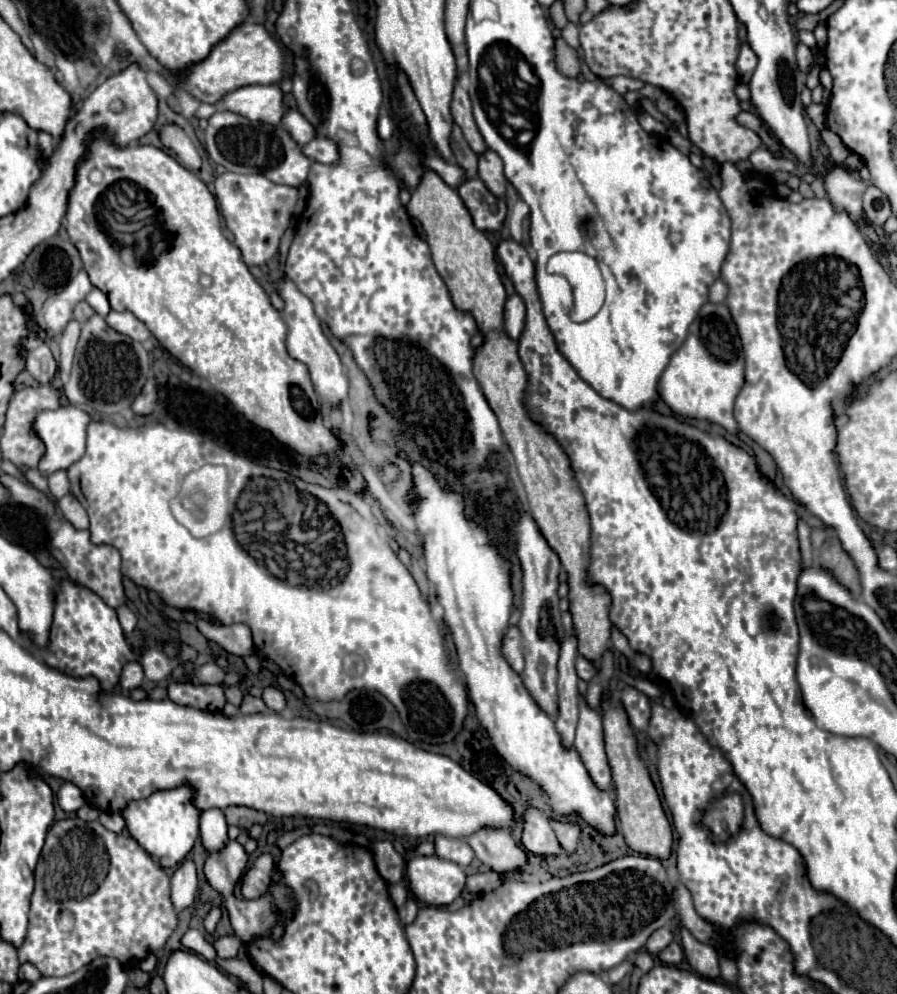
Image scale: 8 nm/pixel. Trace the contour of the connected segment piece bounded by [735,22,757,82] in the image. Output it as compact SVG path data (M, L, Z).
M739 22L739 38L741 38L741 46L739 46L739 56L737 56L735 68L737 68L739 80L749 82L751 74L753 74L753 70L757 66L757 56L753 54L749 42L745 42L745 26L741 26L741 22Z

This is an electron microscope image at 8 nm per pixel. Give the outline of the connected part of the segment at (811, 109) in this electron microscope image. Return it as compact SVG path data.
M809 104L807 106L807 116L815 122L815 126L819 128L819 130L823 130L825 128L825 104Z

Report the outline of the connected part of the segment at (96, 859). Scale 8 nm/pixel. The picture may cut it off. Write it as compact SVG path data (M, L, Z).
M67 818L61 822L55 822L47 834L43 852L39 856L37 868L35 868L35 892L31 898L31 912L29 912L29 926L27 926L27 936L25 942L19 948L19 960L21 962L31 962L43 976L67 976L75 970L79 970L81 966L89 964L91 960L95 960L97 956L113 956L113 958L121 958L121 962L125 966L131 966L131 960L141 960L145 958L147 950L153 952L157 948L161 948L167 938L171 936L171 932L177 926L177 914L171 906L169 900L169 876L167 872L157 866L157 862L153 862L153 858L149 858L149 854L131 838L131 836L123 836L123 834L115 834L111 830L107 830L105 826L101 826L99 820L93 822L85 822L81 818Z

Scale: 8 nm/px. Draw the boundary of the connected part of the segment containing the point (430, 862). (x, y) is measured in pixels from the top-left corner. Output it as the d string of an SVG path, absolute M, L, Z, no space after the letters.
M413 856L405 864L413 896L429 906L451 904L465 888L465 870L455 862L433 856Z

